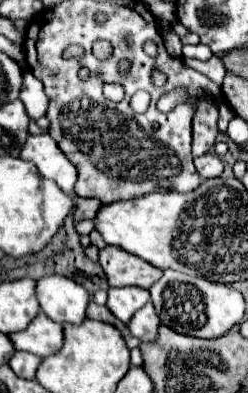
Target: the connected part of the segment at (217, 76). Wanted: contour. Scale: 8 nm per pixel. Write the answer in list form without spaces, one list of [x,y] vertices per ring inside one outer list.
[[[213,55],[211,59],[207,61],[198,59],[184,59],[184,61],[189,67],[205,74],[215,84],[219,86],[222,85],[226,70],[223,67],[222,61],[216,55]]]

